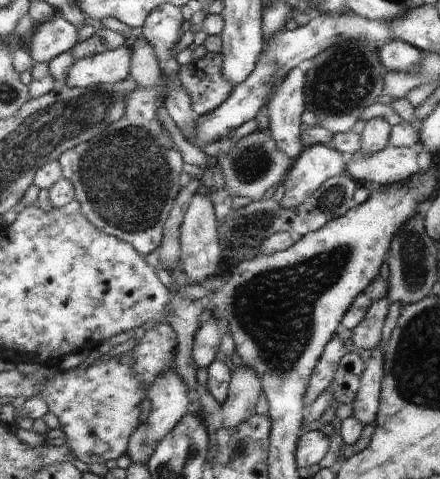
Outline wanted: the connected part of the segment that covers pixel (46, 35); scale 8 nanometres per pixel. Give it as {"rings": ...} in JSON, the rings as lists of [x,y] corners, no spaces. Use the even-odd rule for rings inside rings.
{"rings":[[[61,16],[37,24],[26,44],[34,63],[48,63],[73,50],[77,42],[79,29]]]}

